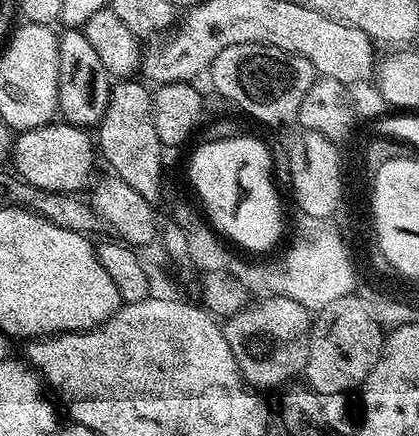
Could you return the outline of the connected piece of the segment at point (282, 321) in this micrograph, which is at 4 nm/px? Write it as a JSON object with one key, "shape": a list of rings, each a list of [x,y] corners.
{"shape":[[[282,295],[249,301],[244,309],[226,319],[222,326],[226,344],[230,344],[230,352],[234,352],[240,375],[249,387],[265,392],[264,390],[272,390],[275,386],[283,387],[303,375],[313,321],[308,308],[297,300]]]}

